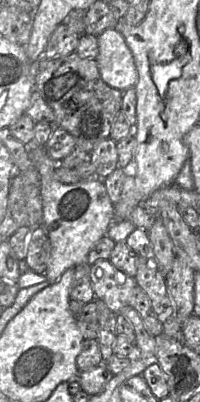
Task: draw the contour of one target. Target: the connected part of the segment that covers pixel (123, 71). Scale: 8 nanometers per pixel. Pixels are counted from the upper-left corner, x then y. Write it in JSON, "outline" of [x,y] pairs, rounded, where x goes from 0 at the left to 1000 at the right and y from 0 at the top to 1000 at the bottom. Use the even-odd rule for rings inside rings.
{"outline":[[[570,70],[535,72],[490,87],[490,117],[480,157],[520,204],[605,226],[670,219],[690,182],[620,90]]]}

